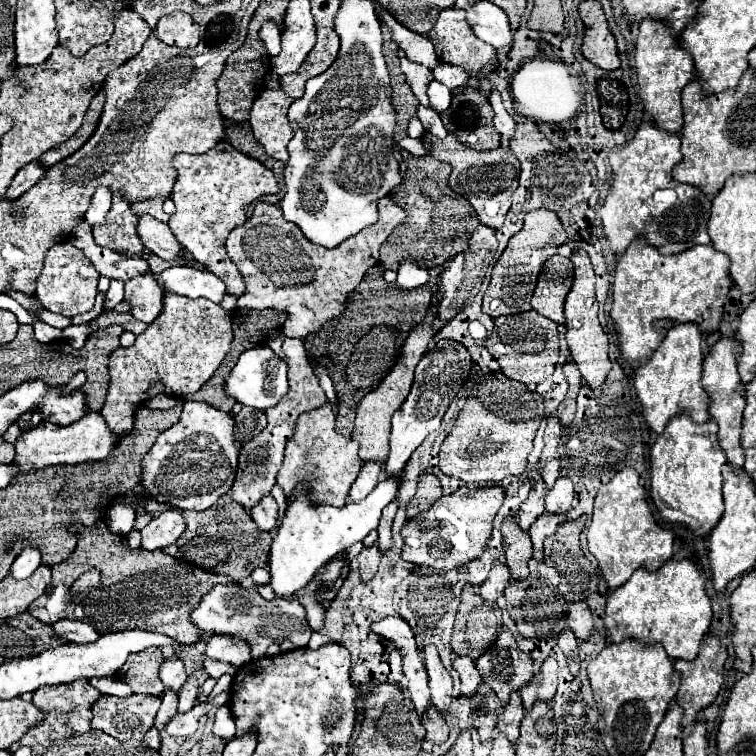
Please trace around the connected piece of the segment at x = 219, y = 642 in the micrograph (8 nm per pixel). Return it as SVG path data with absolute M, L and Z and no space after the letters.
M211 637L207 643L205 643L205 655L211 657L211 659L217 659L217 661L225 661L225 663L231 663L235 667L241 667L243 663L249 663L251 661L251 655L249 655L249 647L245 647L245 643L233 643L231 639L225 639L225 637Z

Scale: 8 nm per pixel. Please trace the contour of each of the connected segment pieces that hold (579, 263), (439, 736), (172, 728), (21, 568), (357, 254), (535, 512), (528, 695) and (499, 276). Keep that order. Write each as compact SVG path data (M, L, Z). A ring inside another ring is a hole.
M577 251L571 255L573 267L575 267L575 281L573 287L567 295L565 301L565 319L567 319L567 345L573 355L573 361L581 373L581 377L587 381L587 385L593 391L601 391L607 373L611 371L611 361L609 361L609 341L607 335L597 319L597 299L595 299L595 273L593 265L587 257L585 251Z
M429 707L429 711L425 711L425 717L421 717L421 725L427 729L427 737L425 737L427 741L437 743L437 745L447 741L449 729L445 725L443 715L435 707Z
M205 702L195 706L196 711L188 711L183 714L177 713L175 717L173 717L173 719L166 725L163 733L166 732L174 737L183 738L194 735L198 729L202 729L203 733L205 733L205 725L200 725L201 720L199 721L199 719L203 717L202 711L206 709L207 705L210 710L212 708L212 704L210 702Z
M23 549L21 555L13 561L9 575L11 575L13 579L25 579L25 577L29 577L39 565L41 565L39 551L37 551L37 549Z
M379 199L379 221L357 235L345 239L333 249L311 243L295 223L283 219L277 205L257 201L251 217L235 227L227 241L227 255L241 271L245 293L239 295L237 307L241 311L277 309L287 313L285 335L305 339L309 333L319 331L327 321L339 317L345 307L347 295L361 283L365 271L379 263L379 247L387 241L393 229L405 223L405 209L391 201Z
M535 471L529 473L529 479L531 479L531 493L519 509L519 525L525 533L537 521L537 517L541 517L545 513L545 505L543 505L543 501L545 501L545 483L539 477L539 473L535 473Z
M549 657L539 669L539 673L535 675L533 683L521 689L523 707L529 711L535 701L545 701L545 703L551 701L555 697L555 689L557 689L557 661Z
M535 209L525 215L523 229L513 235L493 265L491 283L483 295L483 313L491 315L493 319L499 315L513 315L521 311L531 311L531 295L537 283L537 275L543 267L543 263L557 253L557 249L567 243L567 231L563 229L557 213L549 209Z

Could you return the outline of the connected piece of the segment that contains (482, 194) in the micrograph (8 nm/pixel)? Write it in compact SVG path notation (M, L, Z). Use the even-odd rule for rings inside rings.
M423 133L421 141L431 157L451 165L449 187L457 195L463 195L473 205L475 213L479 215L479 221L491 229L501 229L503 219L511 207L511 195L519 185L519 161L513 155L513 151L495 149L489 153L479 153L453 139L453 135L447 135L445 139L437 139L431 133Z

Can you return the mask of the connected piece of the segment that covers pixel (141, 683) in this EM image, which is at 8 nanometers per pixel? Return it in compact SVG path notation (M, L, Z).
M149 647L141 653L129 655L127 663L117 671L117 679L127 683L133 693L161 695L165 691L159 679L159 667L163 663L161 649Z

